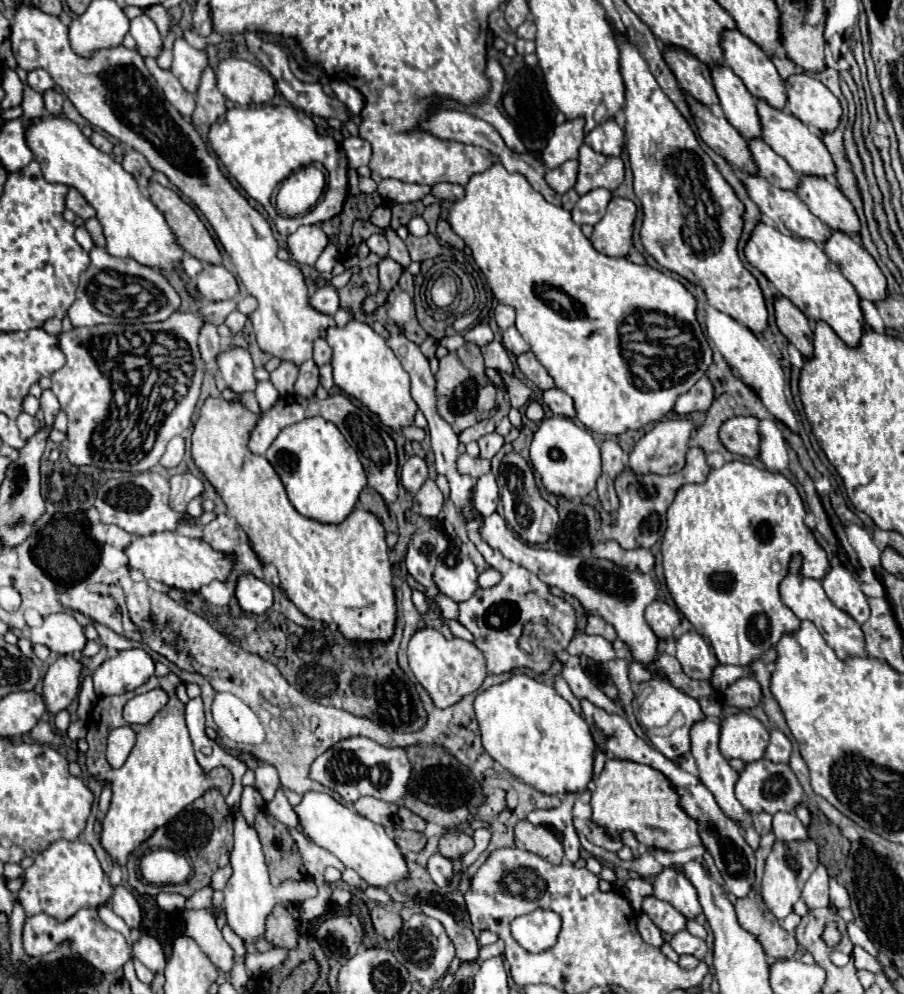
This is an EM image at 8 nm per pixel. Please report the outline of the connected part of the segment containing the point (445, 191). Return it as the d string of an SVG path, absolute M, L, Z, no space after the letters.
M436 183L432 185L432 195L436 195L440 201L456 201L460 197L464 197L464 187L462 185L454 185L454 183Z

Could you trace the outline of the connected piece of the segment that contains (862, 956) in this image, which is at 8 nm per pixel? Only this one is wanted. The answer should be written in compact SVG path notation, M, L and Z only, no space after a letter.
M854 947L852 955L854 955L856 969L868 969L868 971L872 971L872 973L876 973L876 975L882 973L882 965L880 965L870 953L866 953L862 947Z

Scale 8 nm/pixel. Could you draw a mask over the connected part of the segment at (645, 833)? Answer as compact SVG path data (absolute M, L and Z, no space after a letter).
M608 759L602 773L594 781L592 797L592 823L604 829L604 833L620 841L622 831L632 831L646 849L652 851L678 851L692 845L700 845L698 825L676 803L676 791L662 773L648 765L636 765L634 761Z

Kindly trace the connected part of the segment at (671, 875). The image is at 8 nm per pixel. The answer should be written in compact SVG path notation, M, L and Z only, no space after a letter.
M672 867L662 869L662 873L654 877L652 887L654 887L652 895L656 899L670 903L680 913L684 913L688 919L694 919L696 915L702 913L696 887L690 883L690 879L682 871L672 869Z

